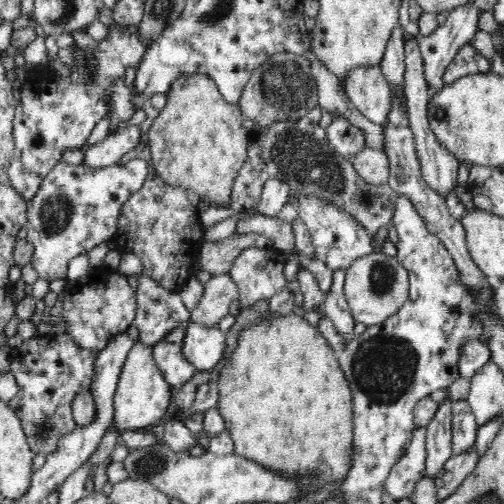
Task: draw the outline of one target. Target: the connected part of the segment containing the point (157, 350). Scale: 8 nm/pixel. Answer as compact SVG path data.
M182 324L182 326L176 326L171 333L166 334L161 342L158 342L155 346L152 346L153 357L156 361L157 367L162 371L166 382L176 389L179 385L183 385L186 381L190 380L190 377L197 371L197 368L184 358L182 352L182 345L184 342L185 326L188 324Z

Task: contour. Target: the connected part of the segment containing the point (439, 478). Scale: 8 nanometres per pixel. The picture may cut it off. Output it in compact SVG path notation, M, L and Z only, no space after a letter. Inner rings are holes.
M475 444L463 453L453 454L447 460L443 470L433 478L439 502L454 494L457 486L476 468L478 461Z

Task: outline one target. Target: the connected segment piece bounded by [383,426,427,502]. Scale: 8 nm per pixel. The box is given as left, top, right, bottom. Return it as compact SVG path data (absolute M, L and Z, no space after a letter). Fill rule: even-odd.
M425 426L414 430L408 450L392 466L392 470L383 482L384 491L396 502L412 495L416 484L425 477L426 437Z

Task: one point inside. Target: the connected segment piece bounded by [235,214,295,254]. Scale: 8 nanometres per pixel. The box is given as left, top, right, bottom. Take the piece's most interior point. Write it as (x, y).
(282, 233)

